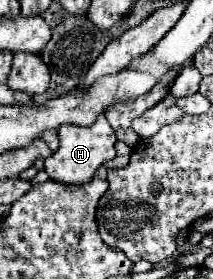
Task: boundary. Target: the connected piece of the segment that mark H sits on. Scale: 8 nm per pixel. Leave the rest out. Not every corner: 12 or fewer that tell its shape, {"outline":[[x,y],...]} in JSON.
{"outline":[[104,115],[90,127],[60,127],[44,161],[56,183],[82,187],[116,157]]}

